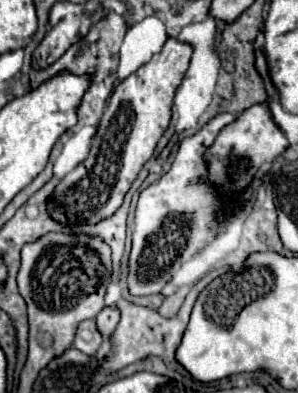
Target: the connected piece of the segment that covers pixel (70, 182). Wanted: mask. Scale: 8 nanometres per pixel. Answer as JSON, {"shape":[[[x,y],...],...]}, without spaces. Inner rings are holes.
{"shape":[[[168,38],[160,54],[152,56],[150,62],[116,86],[100,120],[88,158],[60,180],[48,200],[54,220],[66,226],[86,226],[96,224],[118,210],[130,184],[136,180],[140,168],[152,158],[158,140],[170,124],[174,94],[178,82],[182,82],[182,74],[186,74],[190,66],[192,52],[194,48],[190,44]]]}

